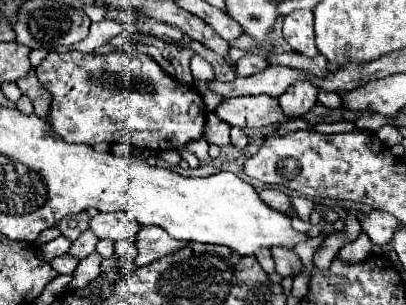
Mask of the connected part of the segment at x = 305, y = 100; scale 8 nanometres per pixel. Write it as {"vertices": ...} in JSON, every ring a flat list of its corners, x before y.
{"vertices":[[298,79,298,83,292,83,284,95,278,97,278,103,286,115,300,117,310,111,310,107,316,103,318,87,310,83,308,79]]}

